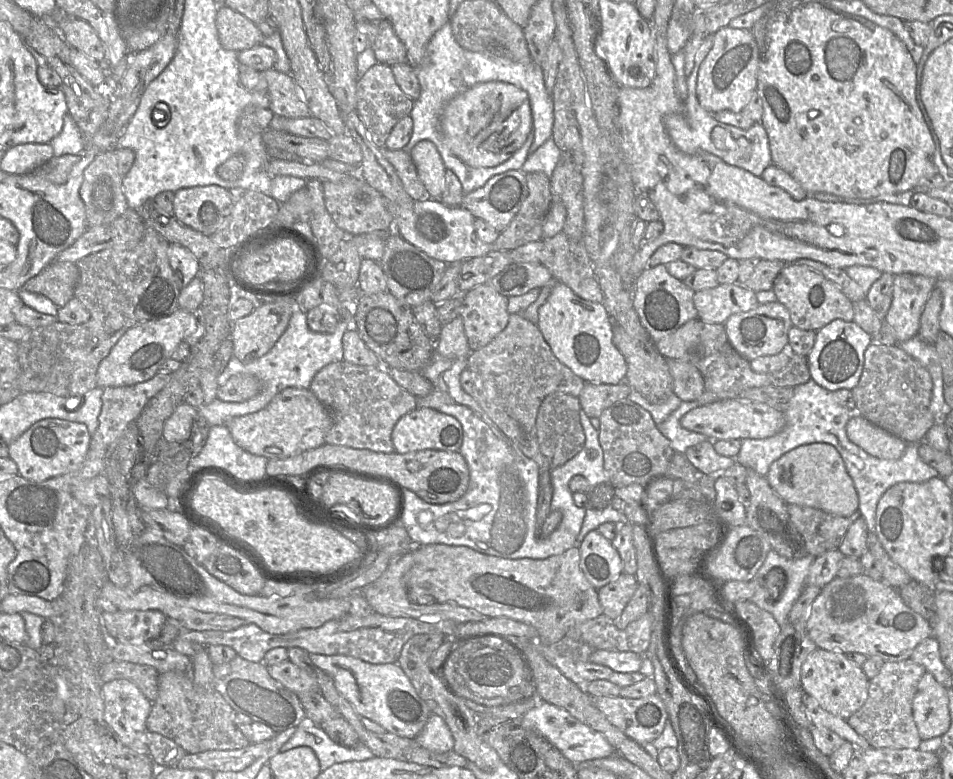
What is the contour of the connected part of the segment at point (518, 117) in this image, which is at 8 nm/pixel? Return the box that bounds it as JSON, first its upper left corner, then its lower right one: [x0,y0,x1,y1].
[440,81,532,167]

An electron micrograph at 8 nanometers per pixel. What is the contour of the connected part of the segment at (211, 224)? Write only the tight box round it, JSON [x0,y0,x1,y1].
[174,185,233,236]

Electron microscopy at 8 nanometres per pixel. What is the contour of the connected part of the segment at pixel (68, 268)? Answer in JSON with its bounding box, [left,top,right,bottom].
[23,260,79,308]

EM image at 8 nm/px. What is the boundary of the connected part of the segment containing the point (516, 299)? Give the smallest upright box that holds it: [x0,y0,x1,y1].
[508,278,556,326]

